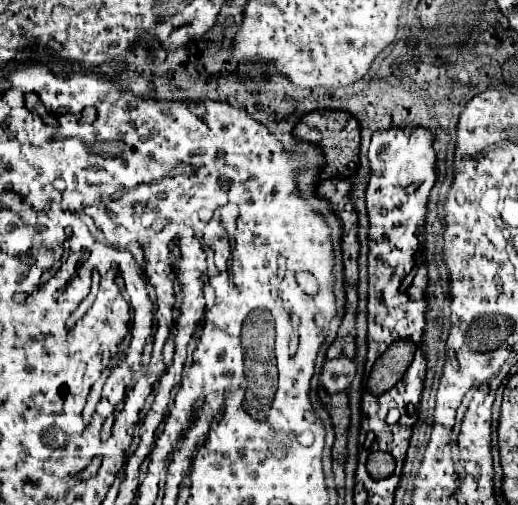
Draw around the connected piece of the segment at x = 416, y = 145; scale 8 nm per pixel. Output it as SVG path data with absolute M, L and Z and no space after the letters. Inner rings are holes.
M391 126L385 130L377 130L373 134L369 146L369 162L371 162L371 180L367 186L367 212L369 212L369 354L367 354L367 370L377 360L377 354L399 338L409 336L409 320L425 320L425 286L427 286L427 270L415 272L415 256L425 242L425 216L431 188L437 180L437 152L433 148L435 134L425 126L411 126L409 134L405 128ZM415 306L421 310L415 314Z

